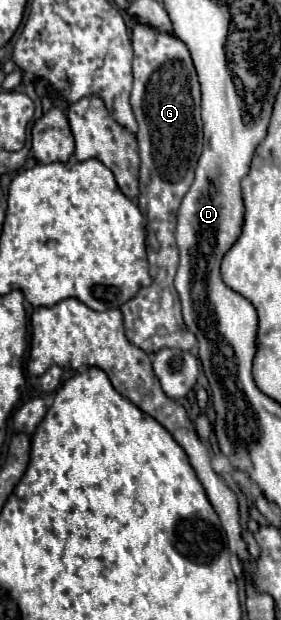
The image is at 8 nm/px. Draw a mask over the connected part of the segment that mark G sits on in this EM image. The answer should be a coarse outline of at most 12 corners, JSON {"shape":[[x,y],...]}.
{"shape":[[134,21],[140,195],[152,285],[130,343],[192,349],[172,285],[176,213],[202,151],[186,45]]}

